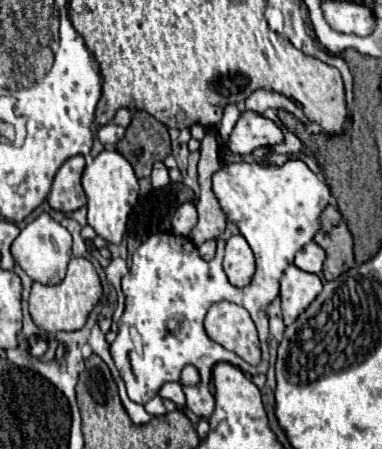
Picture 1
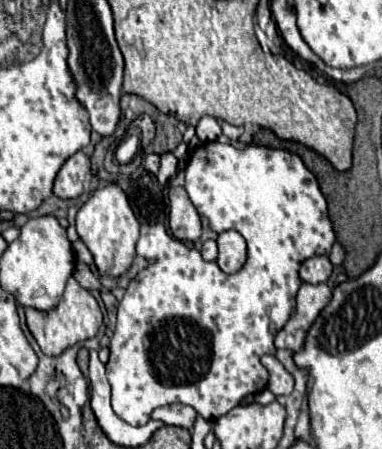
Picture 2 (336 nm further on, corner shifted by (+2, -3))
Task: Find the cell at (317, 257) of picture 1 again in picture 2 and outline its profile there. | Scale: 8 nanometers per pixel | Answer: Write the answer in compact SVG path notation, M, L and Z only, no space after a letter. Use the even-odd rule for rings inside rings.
M313 256L301 264L299 276L303 282L321 284L321 282L327 282L331 272L333 272L333 266L331 266L327 256Z

